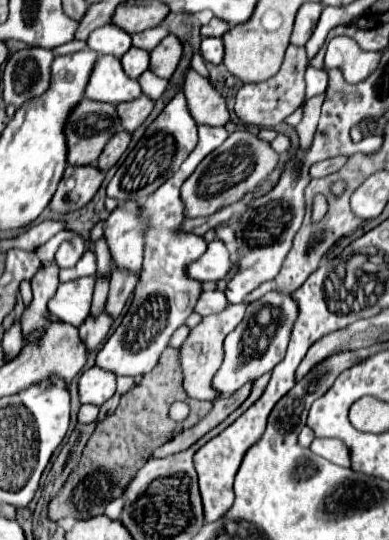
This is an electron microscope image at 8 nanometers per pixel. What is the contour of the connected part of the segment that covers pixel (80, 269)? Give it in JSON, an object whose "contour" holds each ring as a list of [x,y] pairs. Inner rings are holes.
{"contour":[[[87,251],[75,267],[71,269],[63,269],[59,273],[59,279],[65,283],[65,281],[71,281],[71,279],[77,279],[81,275],[95,275],[95,253],[93,251]]]}

